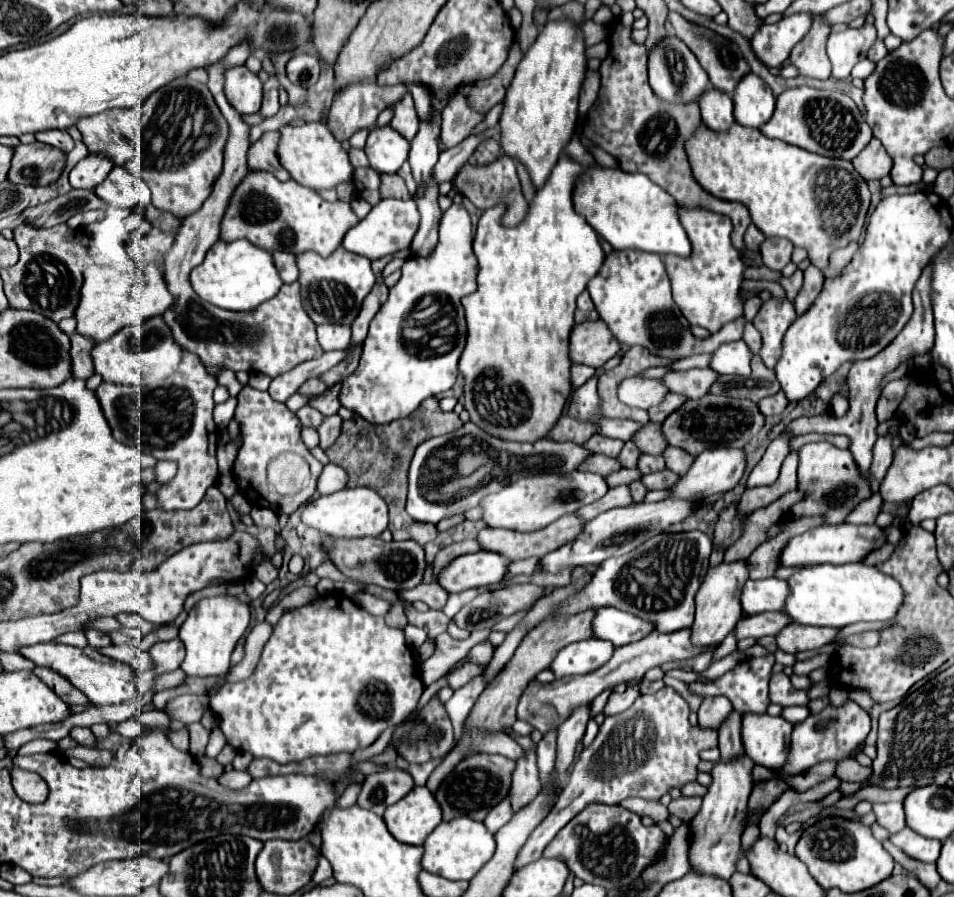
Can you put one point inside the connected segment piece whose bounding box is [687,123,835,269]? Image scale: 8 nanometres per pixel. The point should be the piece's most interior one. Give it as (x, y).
(776, 181)

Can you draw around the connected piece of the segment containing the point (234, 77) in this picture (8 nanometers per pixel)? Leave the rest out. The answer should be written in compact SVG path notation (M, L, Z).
M237 65L235 69L227 69L225 97L241 115L257 113L261 109L263 85L245 65Z

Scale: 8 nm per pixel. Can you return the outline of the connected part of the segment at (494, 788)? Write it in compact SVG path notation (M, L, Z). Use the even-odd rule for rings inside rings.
M475 753L465 757L451 775L441 783L435 799L441 805L443 821L451 821L453 817L467 815L475 821L483 821L491 807L497 805L497 801L503 801L509 795L511 789L511 773L515 769L515 761L503 757L503 755L489 755L489 753Z

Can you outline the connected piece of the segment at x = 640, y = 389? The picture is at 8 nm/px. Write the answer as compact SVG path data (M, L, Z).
M643 375L629 377L619 385L619 399L629 407L649 409L663 403L663 397L669 393L663 379L647 379Z

